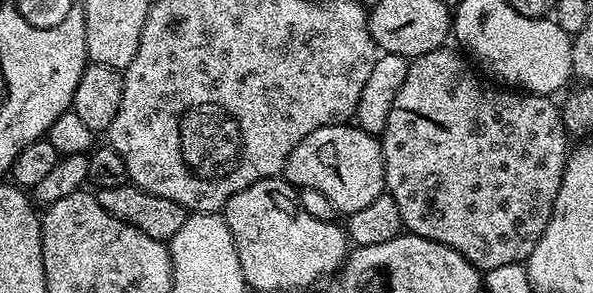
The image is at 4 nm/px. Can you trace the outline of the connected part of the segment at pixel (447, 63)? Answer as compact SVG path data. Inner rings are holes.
M443 46L423 56L413 57L410 60L408 78L404 78L404 86L400 86L396 102L392 102L392 110L388 114L388 126L380 137L386 192L392 198L396 198L403 229L407 233L423 236L432 242L440 242L456 250L464 258L468 258L468 262L472 262L472 266L476 266L483 274L488 270L496 270L496 266L521 264L530 257L532 250L536 250L536 242L540 242L548 226L548 218L552 218L552 206L560 190L568 155L568 143L566 144L568 133L562 121L562 110L557 103L553 104L550 96L535 96L533 92L498 88L485 88L478 81L477 74L450 49L450 46Z

